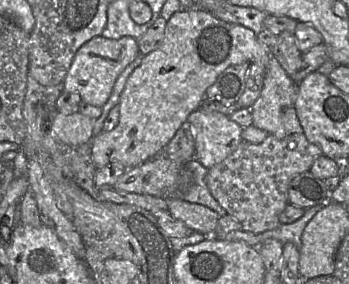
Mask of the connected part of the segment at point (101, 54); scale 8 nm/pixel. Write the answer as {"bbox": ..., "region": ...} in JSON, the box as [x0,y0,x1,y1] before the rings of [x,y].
{"bbox":[63,35,139,108],"region":[[[102,35],[95,36],[77,50],[63,82],[63,91],[76,92],[83,102],[102,108],[111,96],[118,76],[139,54],[138,40],[133,37],[124,36],[120,39],[109,39]]]}

